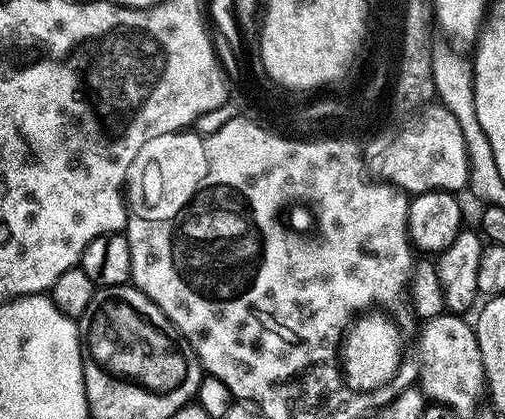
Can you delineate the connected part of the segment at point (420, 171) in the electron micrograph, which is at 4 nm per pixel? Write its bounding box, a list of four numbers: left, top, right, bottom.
[362,105,467,193]

